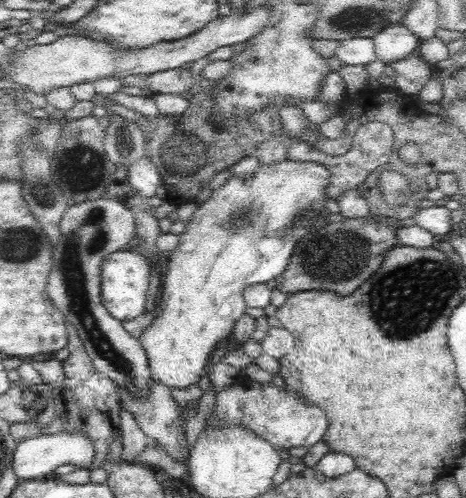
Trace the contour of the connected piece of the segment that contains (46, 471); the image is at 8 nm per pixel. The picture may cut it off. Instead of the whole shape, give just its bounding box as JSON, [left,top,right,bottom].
[12,431,93,482]

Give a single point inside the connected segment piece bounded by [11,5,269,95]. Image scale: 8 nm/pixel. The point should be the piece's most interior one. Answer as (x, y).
(69, 61)

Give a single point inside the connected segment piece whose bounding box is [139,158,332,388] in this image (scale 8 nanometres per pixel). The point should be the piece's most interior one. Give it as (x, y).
(244, 234)

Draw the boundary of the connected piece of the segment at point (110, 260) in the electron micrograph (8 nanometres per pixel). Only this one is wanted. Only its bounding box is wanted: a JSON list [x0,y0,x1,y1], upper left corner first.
[101,249,151,320]

